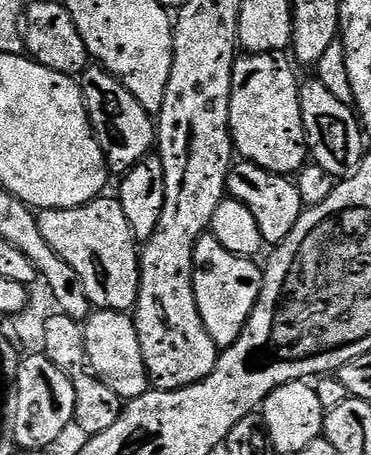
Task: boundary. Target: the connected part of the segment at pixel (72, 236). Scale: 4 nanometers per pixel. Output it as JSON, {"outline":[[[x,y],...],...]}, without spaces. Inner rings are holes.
{"outline":[[[101,196],[84,206],[69,210],[39,211],[36,223],[50,248],[82,280],[86,296],[90,296],[96,310],[119,310],[128,312],[138,300],[140,287],[140,260],[138,243],[126,224],[126,212],[115,197]]]}

